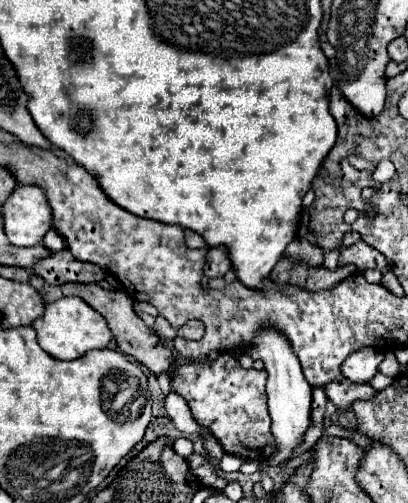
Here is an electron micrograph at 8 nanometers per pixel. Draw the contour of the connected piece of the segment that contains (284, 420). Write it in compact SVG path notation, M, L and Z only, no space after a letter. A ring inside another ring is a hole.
M264 328L264 332L256 332L252 340L252 348L246 352L254 360L264 362L264 370L268 372L268 384L266 384L266 396L268 396L268 412L272 418L272 434L276 440L276 454L270 458L272 466L284 466L290 458L290 452L294 446L302 442L304 432L310 426L310 410L312 410L312 386L306 382L300 362L296 354L292 352L292 346L280 332L272 332L272 328Z

